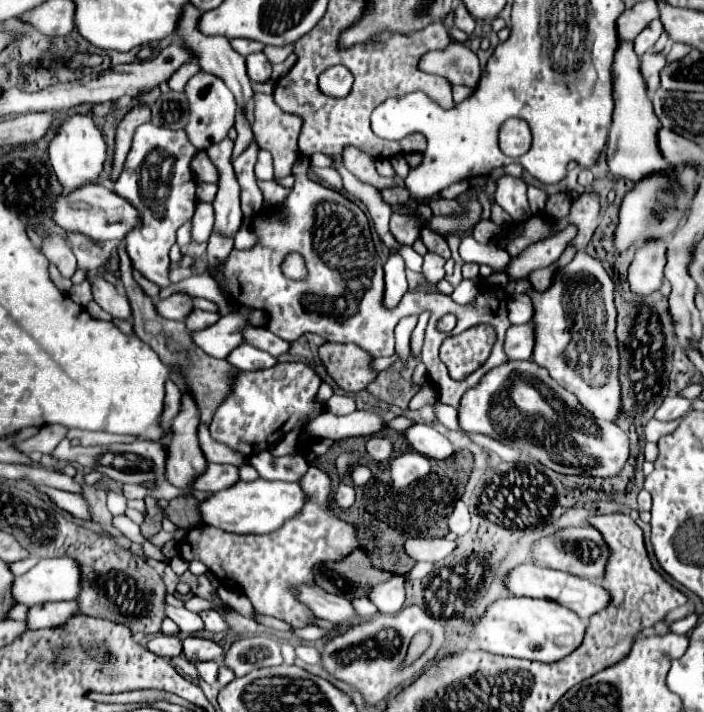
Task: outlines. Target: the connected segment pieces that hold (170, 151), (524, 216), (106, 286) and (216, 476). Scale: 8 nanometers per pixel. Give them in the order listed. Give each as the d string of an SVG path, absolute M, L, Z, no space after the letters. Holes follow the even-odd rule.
M142 124L132 140L130 154L126 158L124 170L116 180L114 190L124 196L142 214L142 226L126 236L126 250L132 266L150 282L160 288L170 286L168 252L176 242L176 230L190 222L196 212L196 178L188 168L188 138L184 130L166 130L154 124ZM158 164L170 164L160 168L162 182L158 184Z
M502 176L498 180L496 190L496 202L512 216L514 224L520 224L528 220L530 216L530 204L528 204L528 186L514 176Z
M88 274L88 280L92 282L92 294L94 300L100 304L102 310L106 310L112 318L120 318L120 320L128 320L132 310L130 310L130 302L126 298L126 294L118 292L114 284L102 280L98 274Z
M208 464L206 472L196 480L196 490L210 490L220 492L224 488L234 486L240 480L238 468L232 464Z

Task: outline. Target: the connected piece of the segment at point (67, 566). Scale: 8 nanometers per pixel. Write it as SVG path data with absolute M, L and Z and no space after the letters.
M70 556L42 558L30 572L18 576L12 588L16 602L34 606L52 600L76 600L80 596L82 570Z

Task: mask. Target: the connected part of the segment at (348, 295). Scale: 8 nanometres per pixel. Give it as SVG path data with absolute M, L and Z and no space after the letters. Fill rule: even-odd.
M302 158L302 162L296 164L294 190L286 198L288 218L284 222L278 222L278 218L272 214L264 214L260 216L260 220L256 218L254 230L260 234L260 242L252 250L232 250L218 280L226 282L226 288L230 288L230 294L236 302L268 312L268 330L276 336L294 342L302 336L302 332L312 332L322 336L326 342L356 344L372 358L388 358L394 354L394 326L404 316L420 316L422 312L430 312L424 340L424 366L430 382L434 382L440 394L440 400L456 408L460 396L468 388L472 388L472 384L476 384L476 380L480 380L480 376L484 376L488 368L494 368L508 360L502 350L504 332L510 326L506 316L504 292L500 288L490 288L478 296L476 304L460 306L450 296L430 292L428 288L418 288L408 290L396 308L386 308L382 304L382 260L376 254L364 212L338 192L308 180L306 174L308 158ZM318 210L324 210L320 236L316 236ZM288 252L300 252L304 256L310 272L308 280L294 282L282 276L280 264ZM448 312L458 318L458 326L448 336L456 336L478 324L490 324L498 336L488 360L460 382L448 376L448 370L438 356L440 344L446 340L446 334L440 334L436 330L436 320Z

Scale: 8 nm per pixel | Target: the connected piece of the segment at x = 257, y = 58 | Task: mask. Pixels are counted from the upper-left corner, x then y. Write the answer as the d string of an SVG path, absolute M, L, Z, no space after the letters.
M262 52L250 54L246 58L246 68L248 68L250 80L256 84L264 84L264 82L272 80L272 64L268 62L268 58Z

